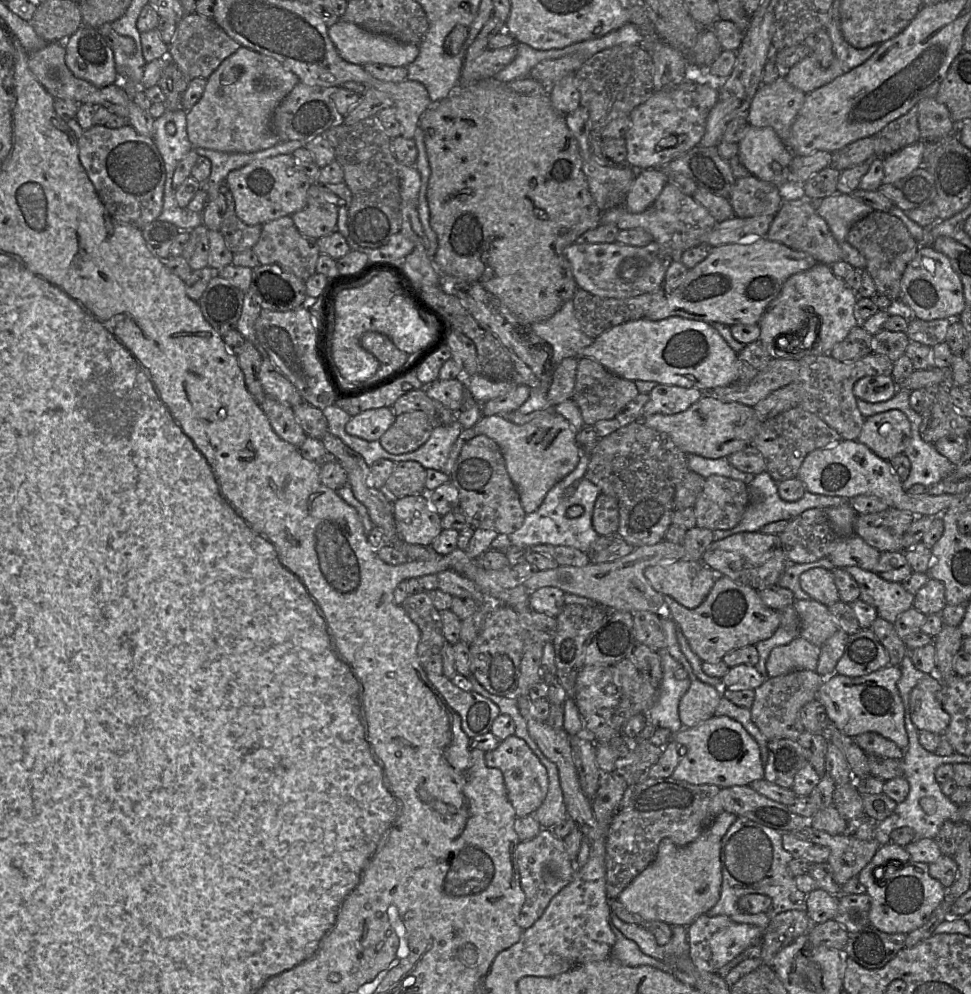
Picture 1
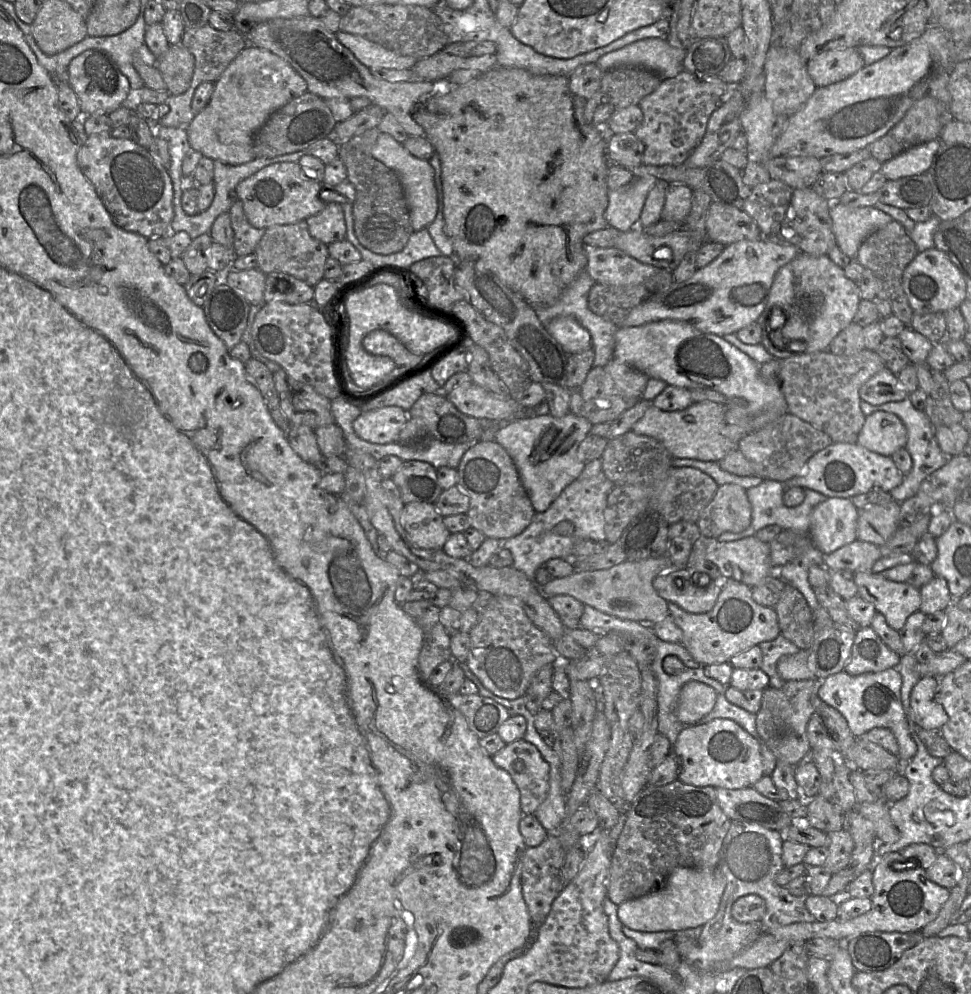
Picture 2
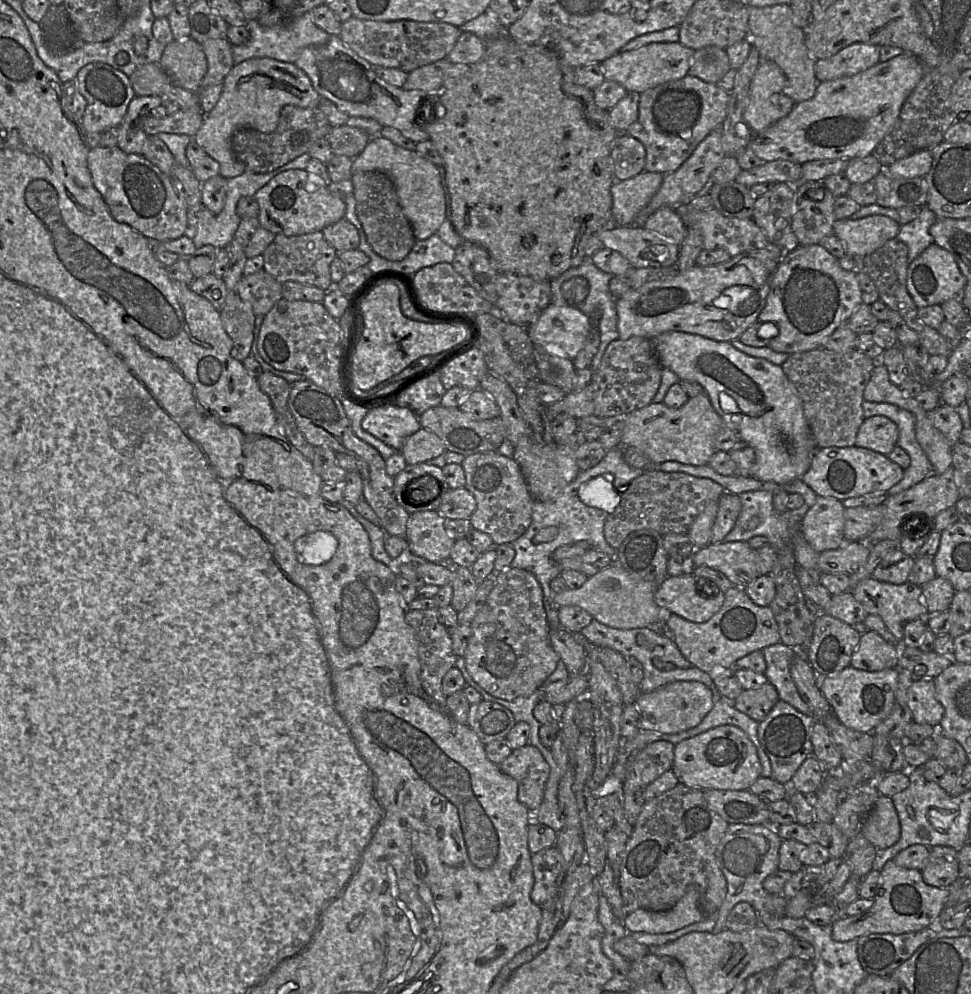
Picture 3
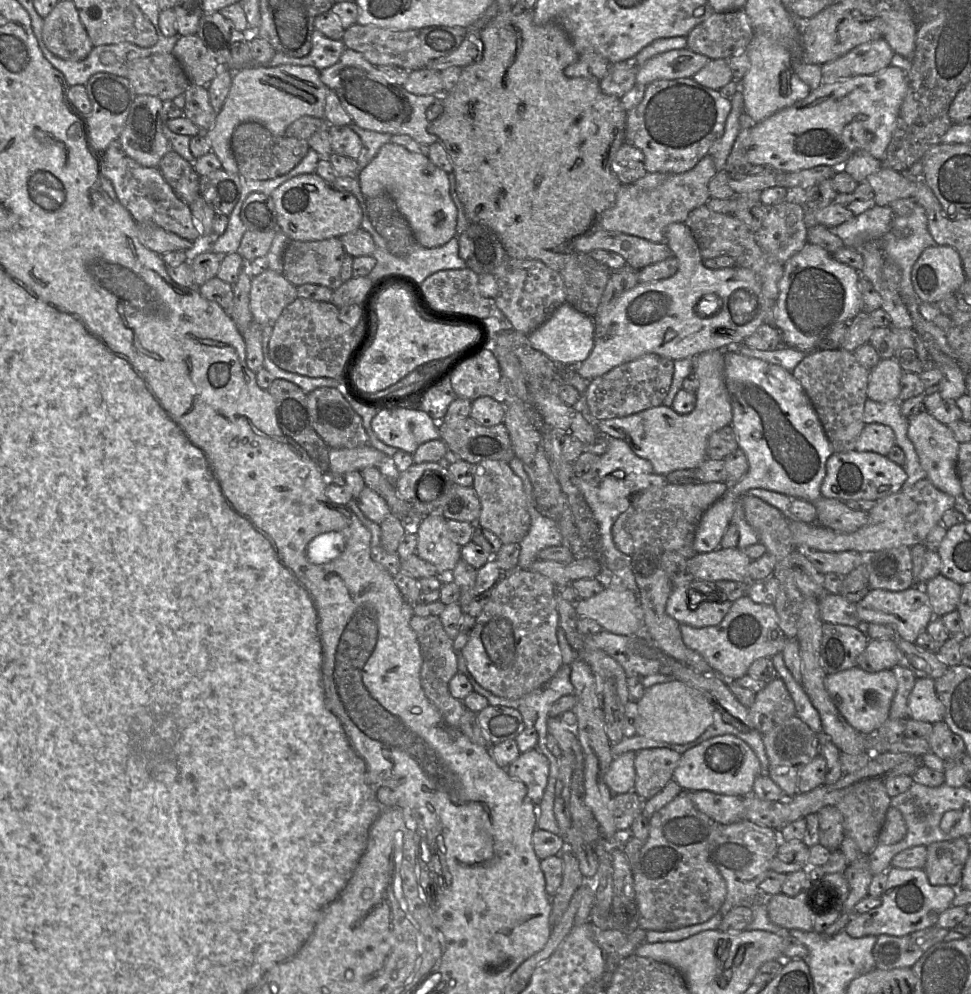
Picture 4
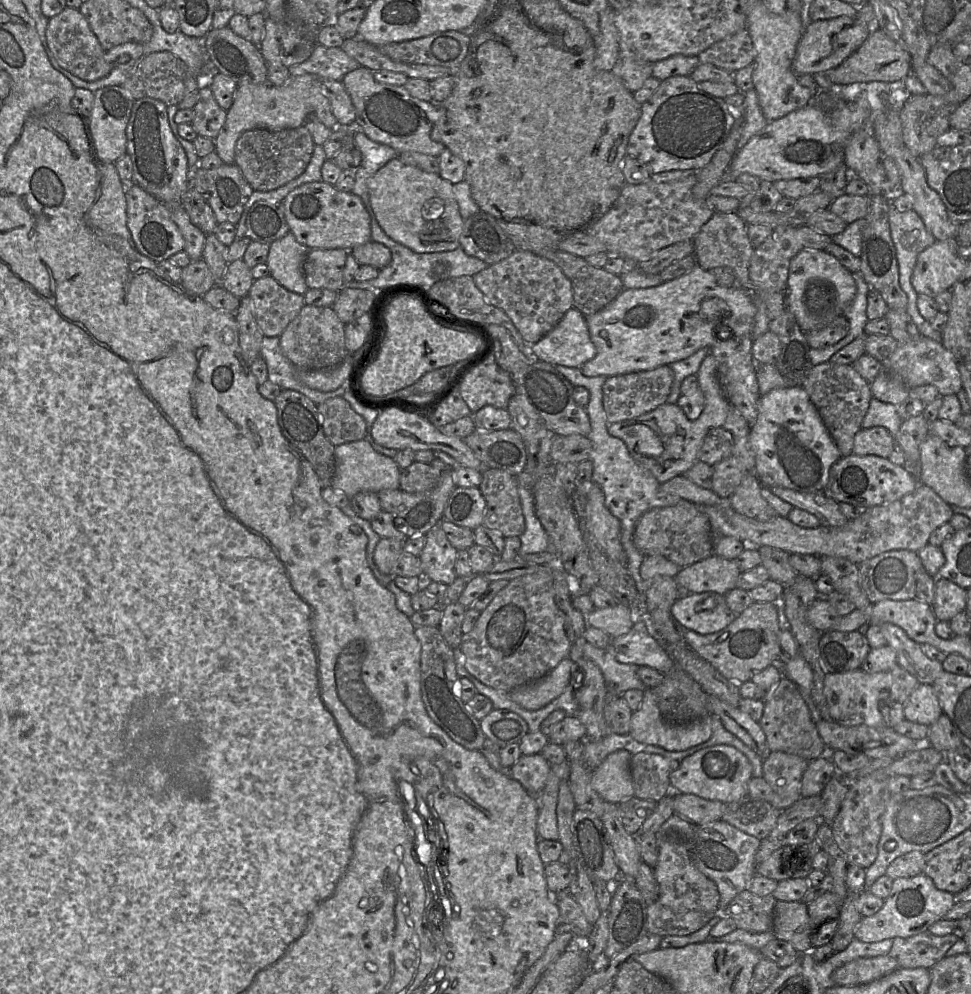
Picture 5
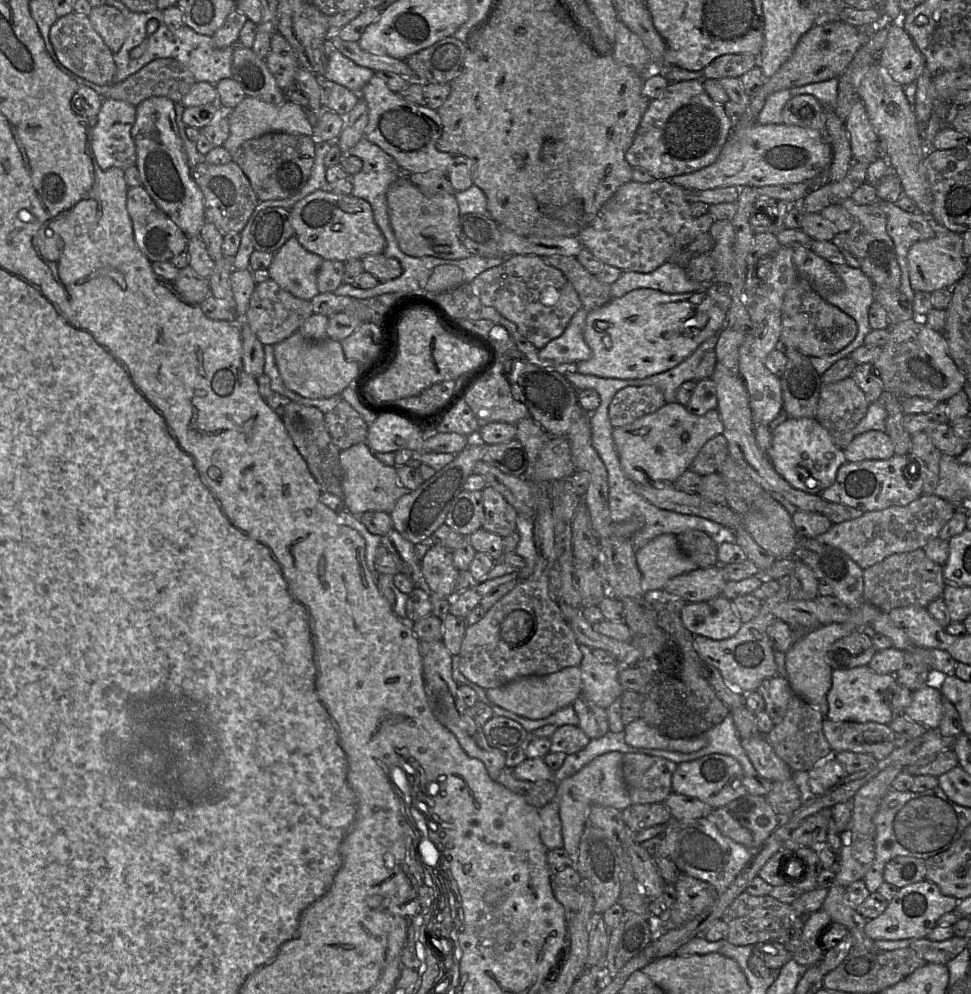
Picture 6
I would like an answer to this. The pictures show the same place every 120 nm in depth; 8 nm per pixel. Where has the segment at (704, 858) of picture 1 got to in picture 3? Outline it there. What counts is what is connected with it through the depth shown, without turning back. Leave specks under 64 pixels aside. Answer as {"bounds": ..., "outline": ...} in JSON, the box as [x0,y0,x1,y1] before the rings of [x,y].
{"bounds":[623,886,706,933],"outline":[[[688,886],[683,897],[669,910],[649,911],[637,909],[623,918],[628,933],[670,933],[703,920],[706,915],[699,906],[699,891]]]}

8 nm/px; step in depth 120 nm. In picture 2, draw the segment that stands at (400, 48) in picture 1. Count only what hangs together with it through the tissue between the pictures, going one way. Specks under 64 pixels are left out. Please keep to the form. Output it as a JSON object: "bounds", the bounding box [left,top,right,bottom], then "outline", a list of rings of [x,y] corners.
{"bounds":[337,31,419,69],"outline":[[[338,31],[337,39],[369,69],[412,69],[419,61],[412,56],[400,55],[362,36]]]}

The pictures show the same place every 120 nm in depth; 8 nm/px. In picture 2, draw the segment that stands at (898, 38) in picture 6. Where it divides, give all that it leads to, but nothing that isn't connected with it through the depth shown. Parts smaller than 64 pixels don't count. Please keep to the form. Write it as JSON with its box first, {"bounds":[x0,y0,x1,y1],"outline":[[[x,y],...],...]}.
{"bounds":[806,47,864,87],"outline":[[[854,47],[829,50],[806,62],[807,72],[816,87],[842,81],[864,66],[862,56]]]}

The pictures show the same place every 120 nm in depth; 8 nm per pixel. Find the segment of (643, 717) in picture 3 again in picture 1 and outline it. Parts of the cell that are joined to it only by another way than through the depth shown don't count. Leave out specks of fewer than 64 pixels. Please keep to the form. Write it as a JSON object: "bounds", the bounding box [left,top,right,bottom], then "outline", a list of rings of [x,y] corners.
{"bounds":[679,674,721,727],"outline":[[[688,674],[691,683],[679,702],[679,718],[683,727],[694,727],[711,718],[721,698],[716,687],[700,681]]]}

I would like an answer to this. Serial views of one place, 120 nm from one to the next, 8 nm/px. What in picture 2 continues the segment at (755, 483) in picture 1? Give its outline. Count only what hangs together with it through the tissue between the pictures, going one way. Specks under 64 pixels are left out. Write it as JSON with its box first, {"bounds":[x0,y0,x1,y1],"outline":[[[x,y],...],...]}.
{"bounds":[716,480,828,542],"outline":[[[762,480],[762,482],[752,488],[746,490],[746,494],[751,504],[752,516],[749,527],[739,533],[724,533],[718,536],[716,542],[730,542],[740,540],[742,538],[755,536],[755,534],[762,528],[770,525],[777,525],[782,530],[792,530],[797,534],[807,534],[810,531],[810,519],[815,507],[825,501],[828,497],[811,490],[804,489],[805,498],[803,502],[796,507],[787,507],[783,502],[784,484],[773,480]]]}

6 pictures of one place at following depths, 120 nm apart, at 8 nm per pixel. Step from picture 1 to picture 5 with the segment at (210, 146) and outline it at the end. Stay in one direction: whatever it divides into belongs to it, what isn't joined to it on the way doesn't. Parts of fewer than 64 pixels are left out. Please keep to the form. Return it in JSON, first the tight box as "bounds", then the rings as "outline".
{"bounds":[214,73,338,164],"outline":[[[306,73],[293,76],[283,86],[274,86],[269,82],[238,85],[233,105],[227,111],[225,124],[214,139],[214,151],[224,164],[233,164],[236,142],[244,132],[257,128],[269,131],[295,129],[305,125],[310,114],[315,114],[327,128],[338,128],[338,121],[325,95],[323,81],[313,74]]]}

